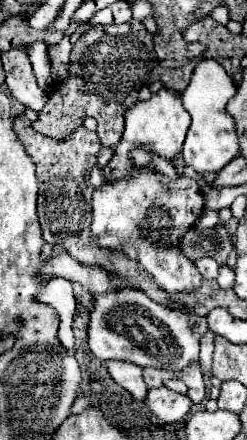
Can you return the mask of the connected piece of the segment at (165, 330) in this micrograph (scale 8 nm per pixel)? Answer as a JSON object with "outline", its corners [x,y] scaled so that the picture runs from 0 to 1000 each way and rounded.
{"outline":[[[275,575],[194,589],[194,602],[178,602],[158,616],[162,634],[194,630],[251,630],[291,634],[324,643],[332,652],[356,652],[381,689],[364,702],[364,734],[356,734],[356,784],[364,798],[413,816],[486,816],[526,820],[567,834],[656,834],[729,843],[769,820],[802,820],[802,775],[842,752],[834,720],[745,711],[729,702],[688,702],[656,689],[615,684],[599,670],[543,652],[470,652],[453,630],[413,607],[364,607],[308,589],[291,589]]]}

